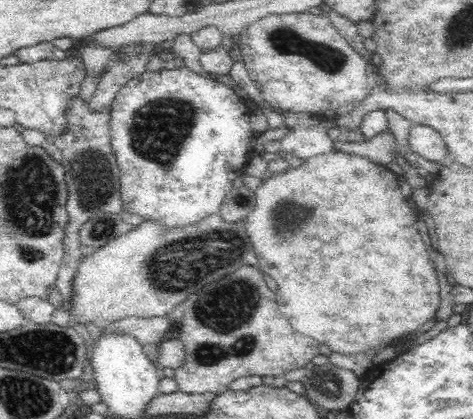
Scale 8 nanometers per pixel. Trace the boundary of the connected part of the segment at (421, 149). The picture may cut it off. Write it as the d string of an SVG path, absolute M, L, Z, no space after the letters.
M411 122L408 143L411 150L426 160L443 165L447 161L445 156L447 147L445 147L444 138L440 132L428 124Z

